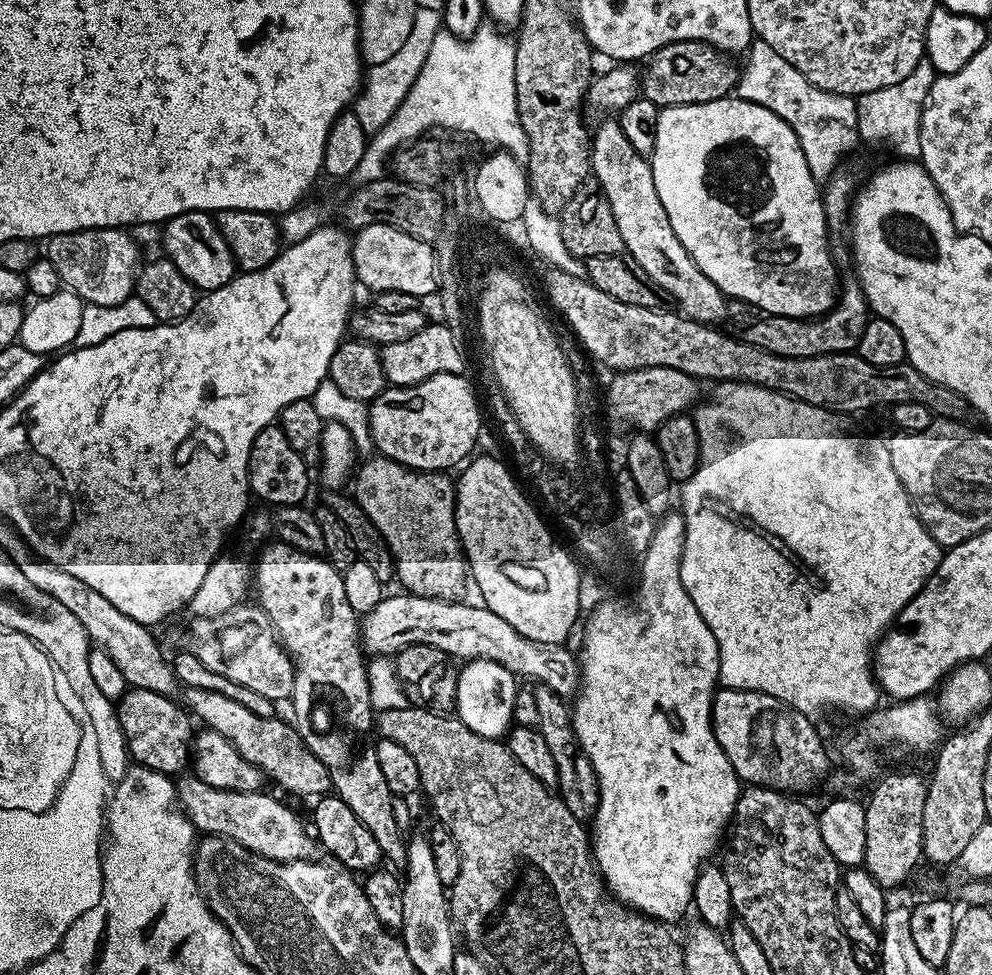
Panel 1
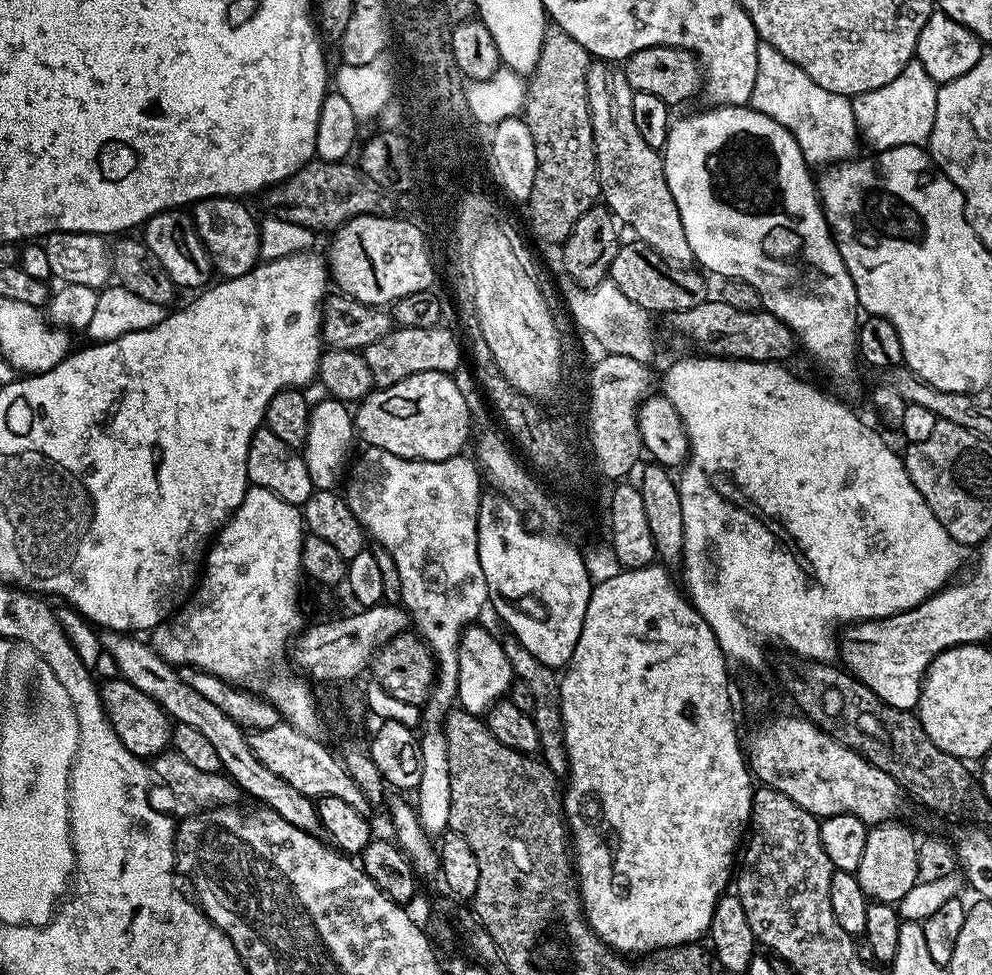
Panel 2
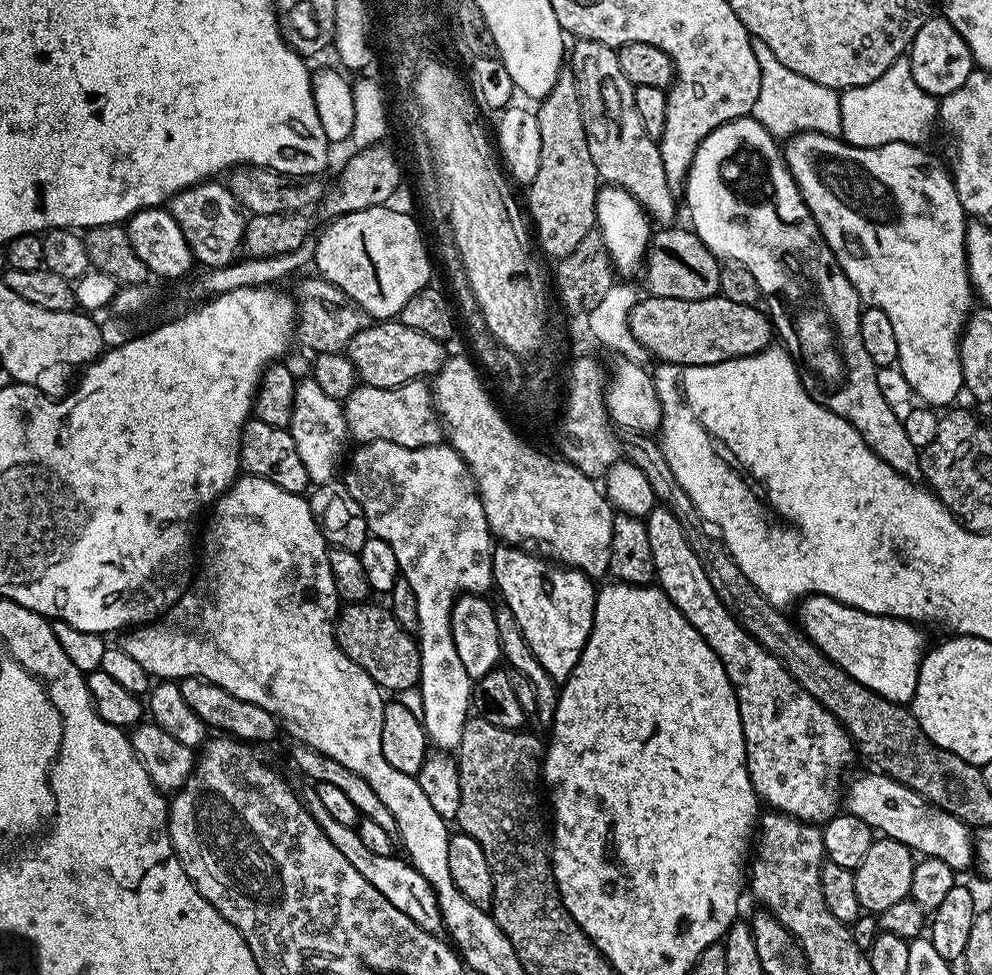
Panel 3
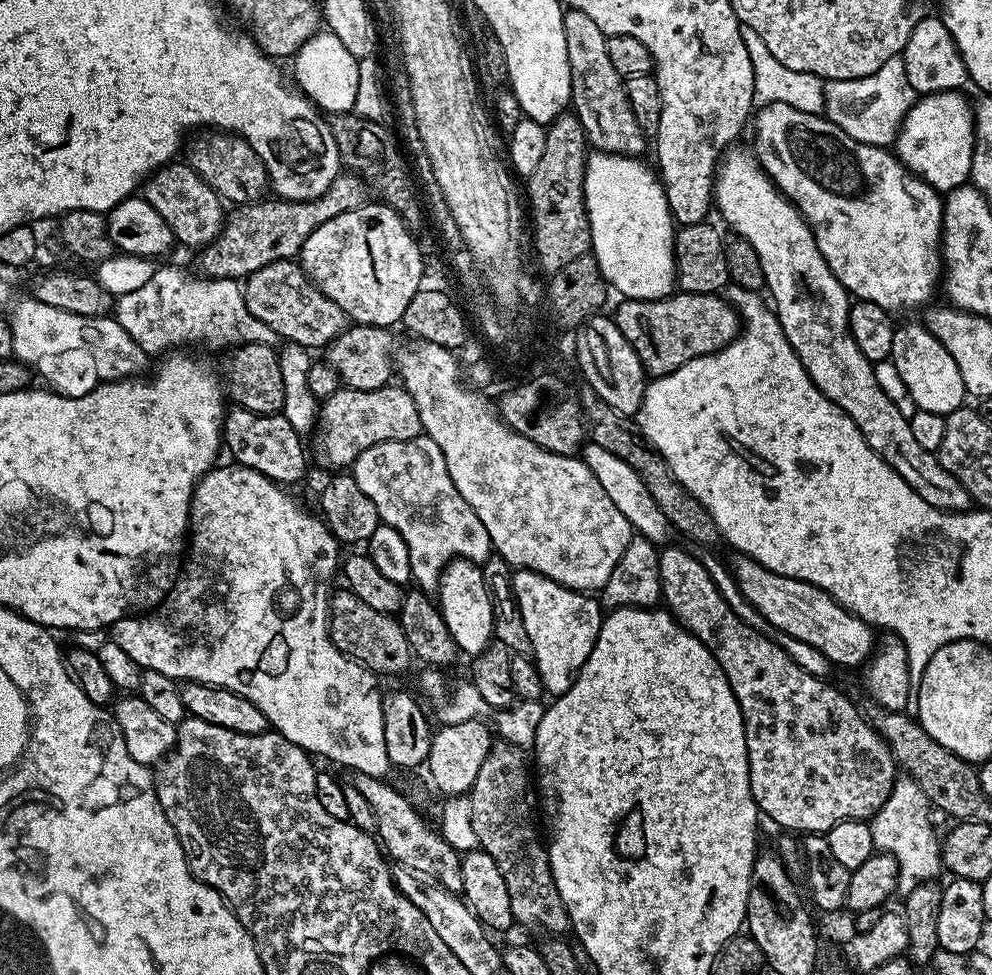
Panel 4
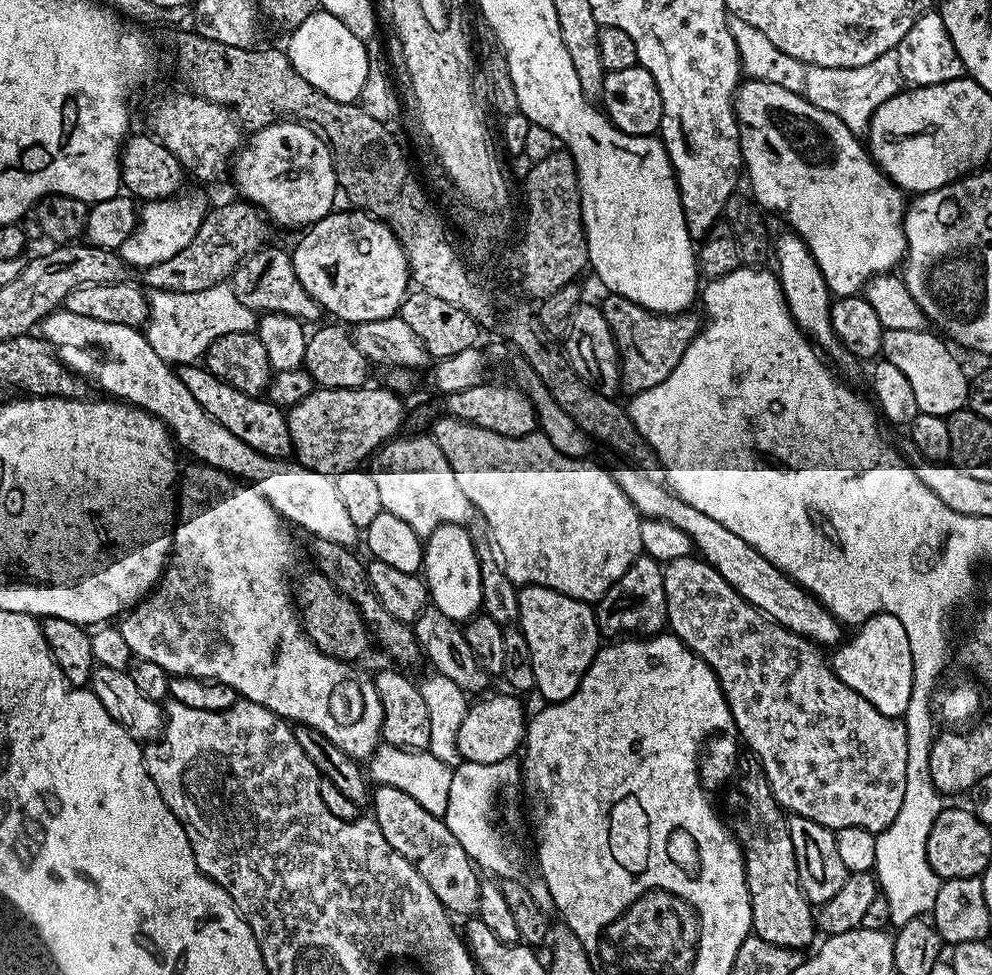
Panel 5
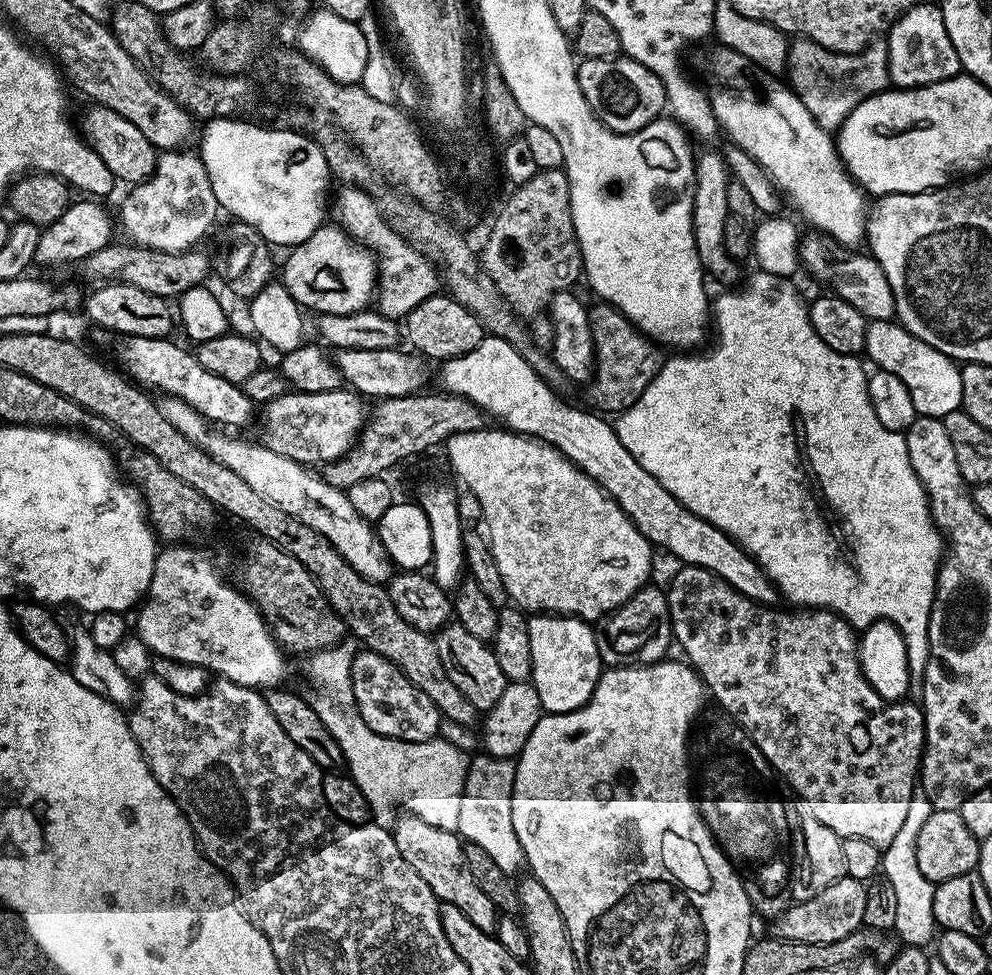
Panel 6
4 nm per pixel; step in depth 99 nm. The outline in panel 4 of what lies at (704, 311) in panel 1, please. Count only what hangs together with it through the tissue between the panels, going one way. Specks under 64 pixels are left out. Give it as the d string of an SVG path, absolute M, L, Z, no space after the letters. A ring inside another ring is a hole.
M573 8L564 13L564 33L572 83L570 108L582 122L589 145L598 152L639 157L646 134L638 126L638 118L634 118L634 110L624 89L625 77L620 76L610 62L610 54L606 51L608 37L598 30L597 24L586 18L586 14Z

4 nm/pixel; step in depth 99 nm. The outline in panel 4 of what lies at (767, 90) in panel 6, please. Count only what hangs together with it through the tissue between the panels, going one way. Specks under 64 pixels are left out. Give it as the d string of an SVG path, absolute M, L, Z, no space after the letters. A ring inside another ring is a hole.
M774 102L763 105L755 113L754 124L755 120L754 151L758 162L780 193L812 227L822 258L826 258L844 289L856 300L869 300L889 310L903 304L927 305L942 276L944 202L941 193L921 176L909 172L887 147L859 144L823 114L806 114Z

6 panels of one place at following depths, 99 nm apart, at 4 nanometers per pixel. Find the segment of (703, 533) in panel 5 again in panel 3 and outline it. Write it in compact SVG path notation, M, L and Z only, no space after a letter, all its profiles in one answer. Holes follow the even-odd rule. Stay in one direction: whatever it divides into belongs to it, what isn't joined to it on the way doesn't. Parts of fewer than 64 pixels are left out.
M829 596L803 597L799 601L799 608L799 627L808 639L815 642L818 650L822 650L822 654L826 654L838 667L846 670L846 674L850 674L850 678L862 682L862 686L874 690L878 695L884 696L896 704L911 705L912 695L915 694L915 684L918 682L921 657L926 652L924 636L920 633L923 631L913 621L895 620L892 616L875 616L838 602Z

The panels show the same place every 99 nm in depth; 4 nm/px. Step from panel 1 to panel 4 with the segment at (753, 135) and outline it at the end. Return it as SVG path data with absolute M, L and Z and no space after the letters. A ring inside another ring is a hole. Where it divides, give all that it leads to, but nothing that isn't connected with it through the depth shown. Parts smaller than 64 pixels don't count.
M740 147L729 148L716 170L714 208L717 213L720 211L721 218L733 228L731 231L735 235L754 246L758 262L762 262L766 292L774 305L776 317L780 320L790 346L794 346L802 366L808 371L808 377L812 379L814 386L818 386L822 395L830 398L830 402L837 404L852 419L854 426L858 426L862 438L866 438L866 446L870 446L870 450L874 450L874 454L878 454L882 462L891 466L904 479L906 486L914 490L914 494L926 498L930 506L943 512L969 511L973 503L962 482L958 482L954 474L950 474L941 466L940 457L935 451L922 447L914 439L914 434L910 434L908 418L902 416L898 407L894 406L885 391L878 386L873 365L866 358L866 354L858 350L858 342L854 342L848 325L850 293L844 289L842 282L838 282L826 258L822 258L822 250L818 250L818 242L814 238L812 227L804 221L800 211L780 193L771 176L764 173L755 151L751 147Z

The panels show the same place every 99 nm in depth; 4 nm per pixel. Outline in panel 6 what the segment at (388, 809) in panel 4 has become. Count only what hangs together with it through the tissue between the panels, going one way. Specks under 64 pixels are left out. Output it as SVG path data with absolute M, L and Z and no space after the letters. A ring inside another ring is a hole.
M404 814L394 825L394 835L402 858L406 858L414 874L418 874L418 878L422 878L426 886L430 886L441 905L458 906L458 910L462 910L462 914L466 914L466 918L470 918L470 922L474 922L478 930L495 933L501 913L496 904L490 902L490 897L484 893L482 886L478 886L478 882L474 880L474 874L466 864L464 844L455 831L447 832L424 822L418 816Z

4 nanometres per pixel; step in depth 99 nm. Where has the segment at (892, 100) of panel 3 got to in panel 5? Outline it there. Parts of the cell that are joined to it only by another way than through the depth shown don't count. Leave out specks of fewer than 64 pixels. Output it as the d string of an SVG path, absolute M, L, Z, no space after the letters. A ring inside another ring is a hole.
M895 51L882 54L874 62L866 62L866 66L853 68L827 68L826 66L805 67L803 95L809 102L818 106L818 110L826 110L826 114L834 114L851 132L860 134L867 129L872 120L874 110L882 106L890 98L894 98L902 90L898 58Z

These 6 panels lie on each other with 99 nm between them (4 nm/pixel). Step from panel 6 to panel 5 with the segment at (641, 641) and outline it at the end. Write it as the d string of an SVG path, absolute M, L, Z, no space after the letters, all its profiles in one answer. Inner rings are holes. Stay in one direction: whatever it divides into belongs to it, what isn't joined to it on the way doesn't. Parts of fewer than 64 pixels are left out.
M641 554L636 561L606 590L602 599L595 601L596 624L604 638L647 638L661 635L668 628L668 607L664 569L654 558Z

